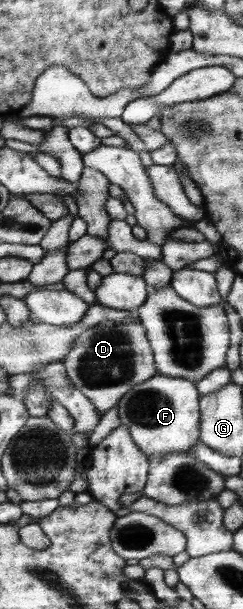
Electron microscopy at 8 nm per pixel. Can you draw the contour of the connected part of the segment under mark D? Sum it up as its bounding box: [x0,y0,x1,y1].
[61,315,157,415]

